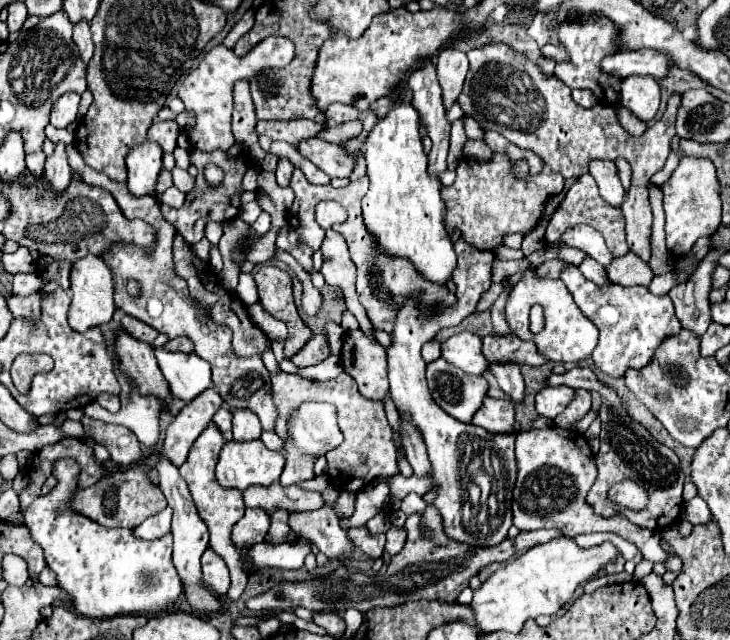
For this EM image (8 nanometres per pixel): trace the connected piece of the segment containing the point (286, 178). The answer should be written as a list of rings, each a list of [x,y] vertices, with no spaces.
[[[278,158],[278,168],[276,168],[276,180],[280,186],[288,186],[290,184],[290,176],[294,172],[294,166],[288,158]]]

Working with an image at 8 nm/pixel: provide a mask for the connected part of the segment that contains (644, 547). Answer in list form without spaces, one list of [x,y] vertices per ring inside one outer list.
[[[546,428],[546,430],[528,430],[518,432],[516,436],[516,466],[518,476],[512,490],[512,516],[514,526],[524,530],[554,528],[566,536],[578,536],[586,532],[614,532],[630,542],[634,542],[642,556],[650,562],[666,562],[668,554],[660,548],[660,536],[652,530],[636,530],[624,516],[602,518],[584,502],[588,490],[596,480],[594,454],[588,448],[588,442],[582,434],[564,430],[564,428]]]

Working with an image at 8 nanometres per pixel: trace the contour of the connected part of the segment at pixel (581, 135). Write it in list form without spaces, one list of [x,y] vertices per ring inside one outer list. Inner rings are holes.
[[[504,42],[486,44],[482,48],[470,50],[468,60],[470,60],[470,70],[468,70],[468,76],[466,76],[466,82],[464,82],[464,90],[458,96],[458,104],[462,106],[464,114],[474,118],[484,130],[494,130],[494,132],[502,134],[506,140],[510,140],[514,146],[540,154],[540,158],[552,170],[560,172],[564,178],[578,178],[582,174],[586,174],[588,172],[588,162],[594,160],[594,158],[598,158],[598,160],[616,160],[616,156],[624,156],[630,162],[630,166],[632,166],[632,184],[630,184],[630,190],[628,190],[628,208],[632,208],[632,210],[628,210],[626,226],[630,226],[628,230],[632,230],[632,232],[628,232],[628,246],[644,262],[650,262],[652,208],[650,208],[646,184],[652,178],[652,174],[656,174],[664,166],[664,162],[670,154],[670,140],[672,140],[672,136],[676,136],[674,122],[676,122],[676,110],[680,106],[680,96],[678,94],[670,96],[664,116],[656,124],[652,124],[642,136],[630,136],[620,126],[614,108],[600,106],[600,104],[596,104],[592,108],[578,106],[572,100],[570,88],[564,86],[564,82],[560,82],[556,76],[540,74],[540,70],[536,70],[534,62],[530,62],[524,54],[514,52]]]

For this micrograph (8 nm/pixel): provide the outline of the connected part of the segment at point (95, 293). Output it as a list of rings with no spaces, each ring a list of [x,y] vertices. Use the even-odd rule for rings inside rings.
[[[88,254],[82,260],[76,260],[72,266],[72,274],[70,274],[70,282],[72,282],[72,304],[68,310],[68,324],[72,330],[76,332],[86,332],[90,328],[102,326],[106,322],[112,320],[114,314],[114,280],[112,280],[112,272],[104,266],[100,256],[92,256]]]

